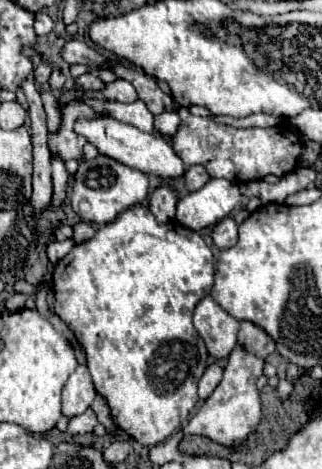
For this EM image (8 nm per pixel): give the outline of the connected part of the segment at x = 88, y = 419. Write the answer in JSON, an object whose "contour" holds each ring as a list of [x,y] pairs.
{"contour":[[[89,408],[87,412],[83,412],[83,414],[79,414],[79,416],[73,416],[71,420],[69,420],[69,432],[73,434],[73,436],[81,436],[81,434],[89,434],[89,432],[93,432],[93,428],[97,426],[97,416],[95,416],[95,412]]]}

